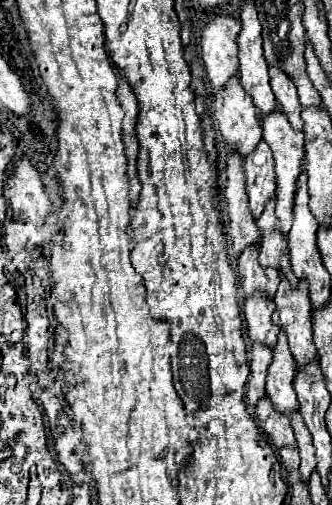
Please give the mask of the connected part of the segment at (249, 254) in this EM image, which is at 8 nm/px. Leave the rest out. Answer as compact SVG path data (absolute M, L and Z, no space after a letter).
M246 250L244 254L240 254L238 276L244 300L256 290L264 290L270 298L274 298L280 284L280 274L276 274L276 270L262 270L262 266L258 264L258 250Z

